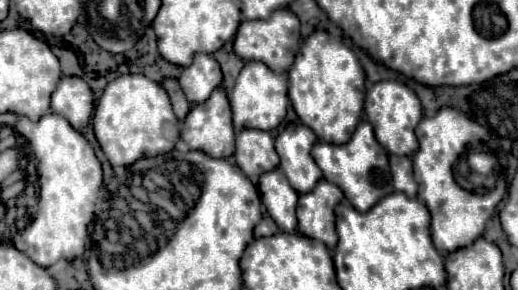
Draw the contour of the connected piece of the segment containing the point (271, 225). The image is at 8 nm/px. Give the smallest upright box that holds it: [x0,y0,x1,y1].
[255,215,279,237]

